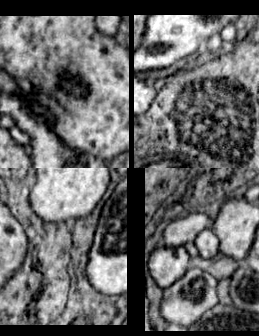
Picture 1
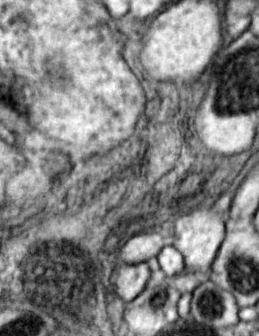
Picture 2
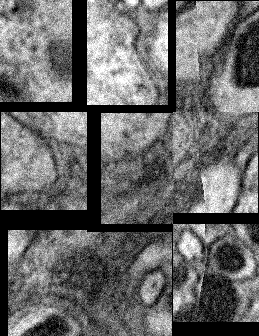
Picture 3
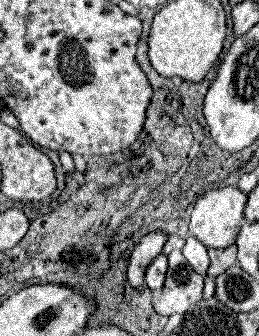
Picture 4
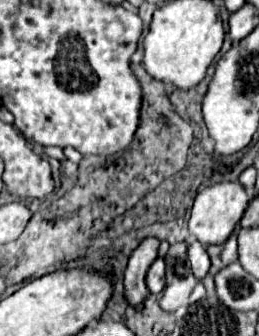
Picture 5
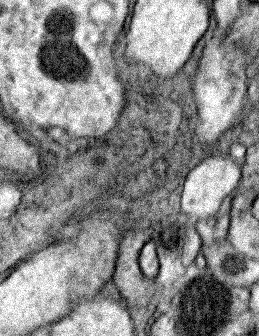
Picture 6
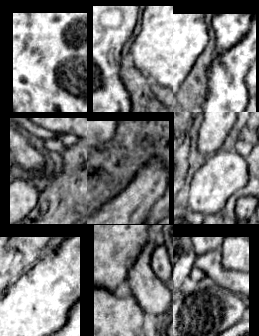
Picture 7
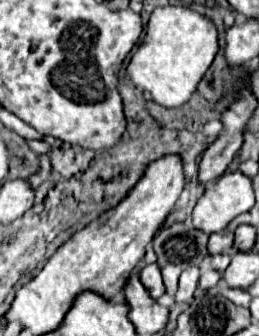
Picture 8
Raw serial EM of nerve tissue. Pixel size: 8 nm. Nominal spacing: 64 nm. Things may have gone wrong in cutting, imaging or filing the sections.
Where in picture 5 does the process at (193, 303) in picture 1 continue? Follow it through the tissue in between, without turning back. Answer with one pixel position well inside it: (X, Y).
(182, 288)

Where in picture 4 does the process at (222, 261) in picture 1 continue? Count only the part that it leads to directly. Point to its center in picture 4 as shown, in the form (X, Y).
(220, 262)

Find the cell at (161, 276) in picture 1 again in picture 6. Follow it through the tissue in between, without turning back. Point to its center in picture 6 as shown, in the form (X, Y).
(150, 267)

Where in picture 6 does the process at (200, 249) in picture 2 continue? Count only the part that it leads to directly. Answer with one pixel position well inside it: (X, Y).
(204, 193)

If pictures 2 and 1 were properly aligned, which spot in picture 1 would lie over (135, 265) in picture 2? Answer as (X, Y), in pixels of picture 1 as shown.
(172, 250)

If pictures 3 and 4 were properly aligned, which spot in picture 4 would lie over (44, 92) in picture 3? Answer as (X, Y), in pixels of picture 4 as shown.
(58, 97)

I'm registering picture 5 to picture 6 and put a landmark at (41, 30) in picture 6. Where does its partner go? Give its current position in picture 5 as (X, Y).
(55, 46)

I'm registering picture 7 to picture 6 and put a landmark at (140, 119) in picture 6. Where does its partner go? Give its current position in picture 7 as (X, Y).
(141, 128)

